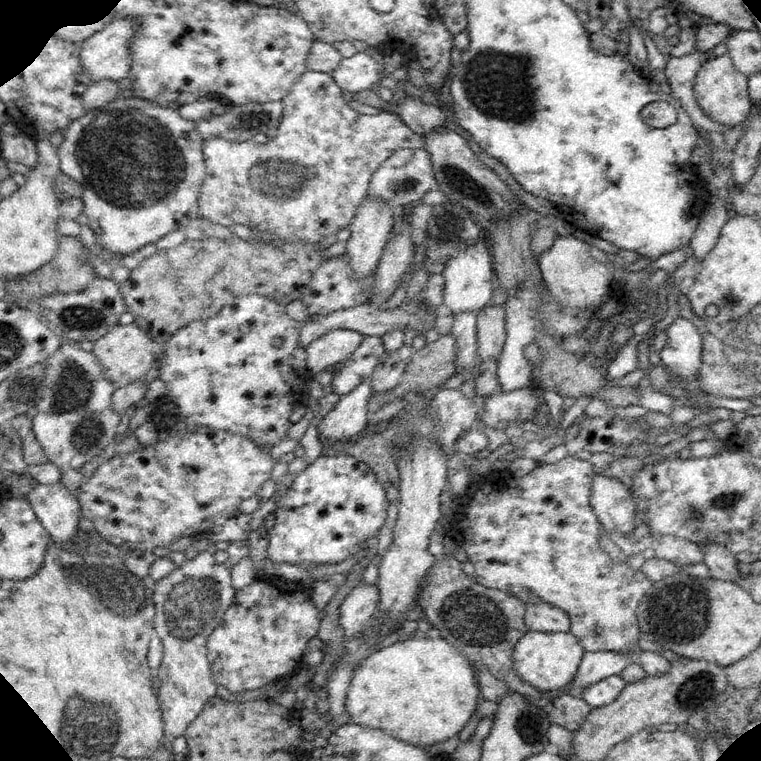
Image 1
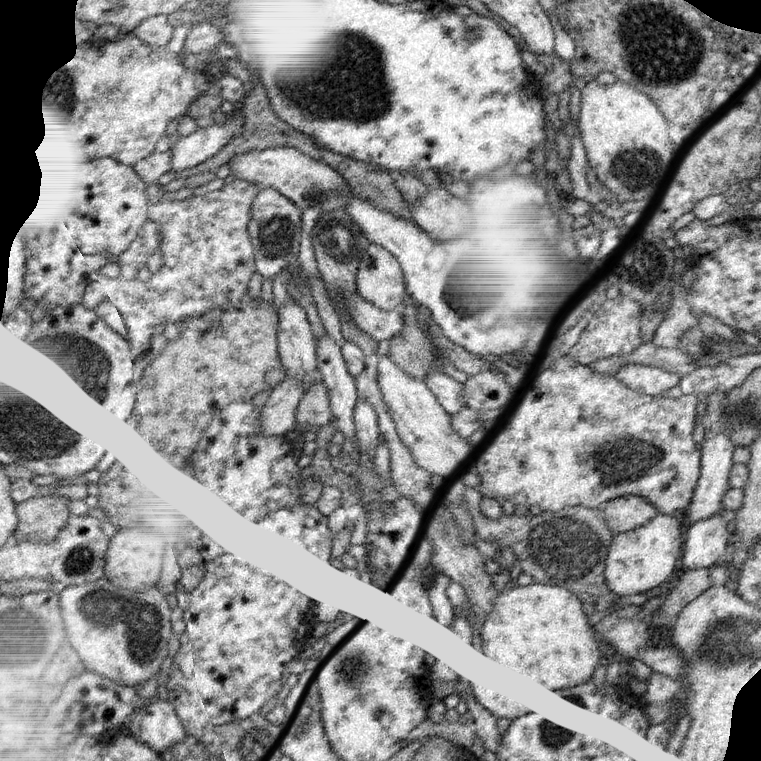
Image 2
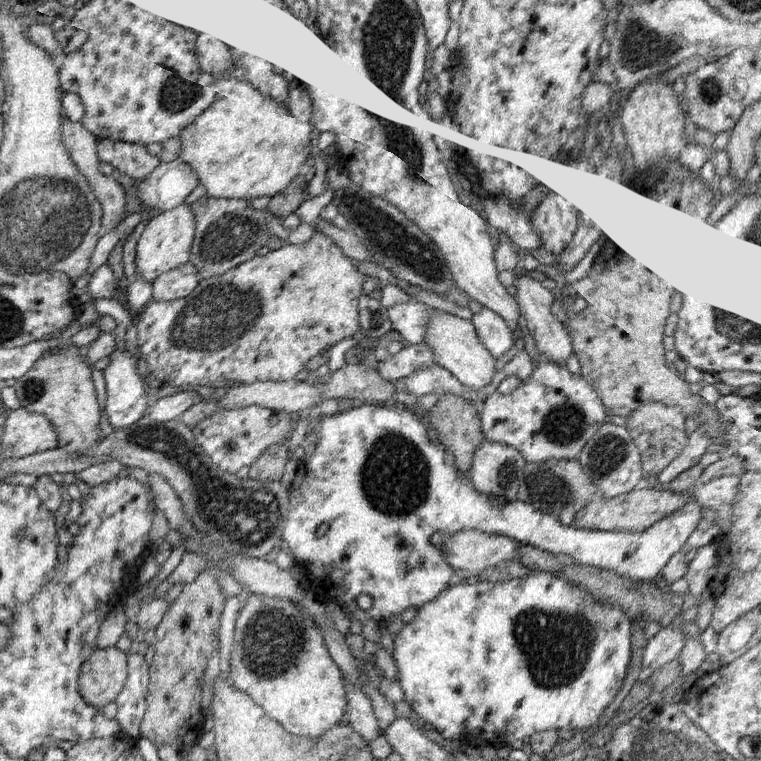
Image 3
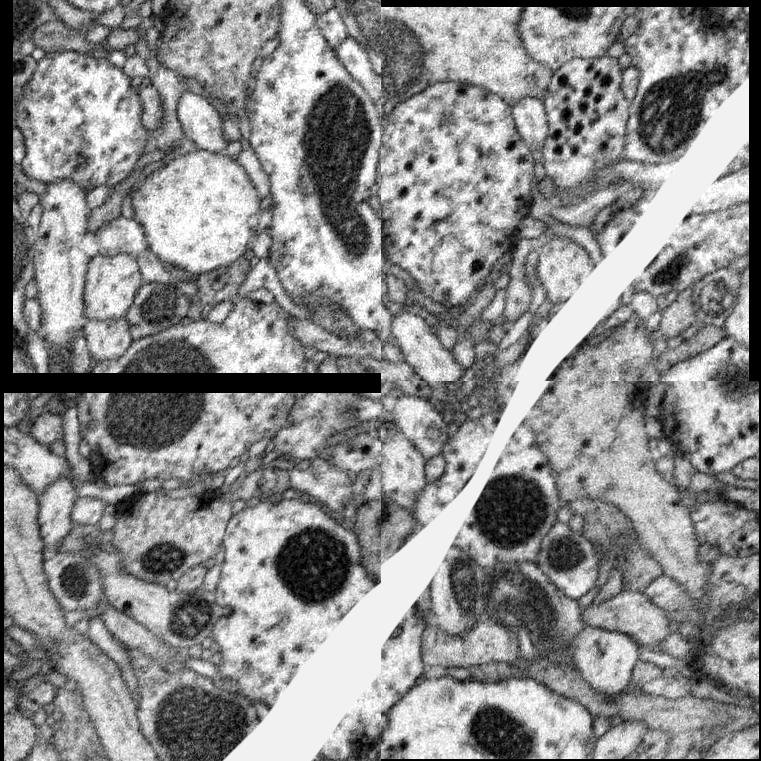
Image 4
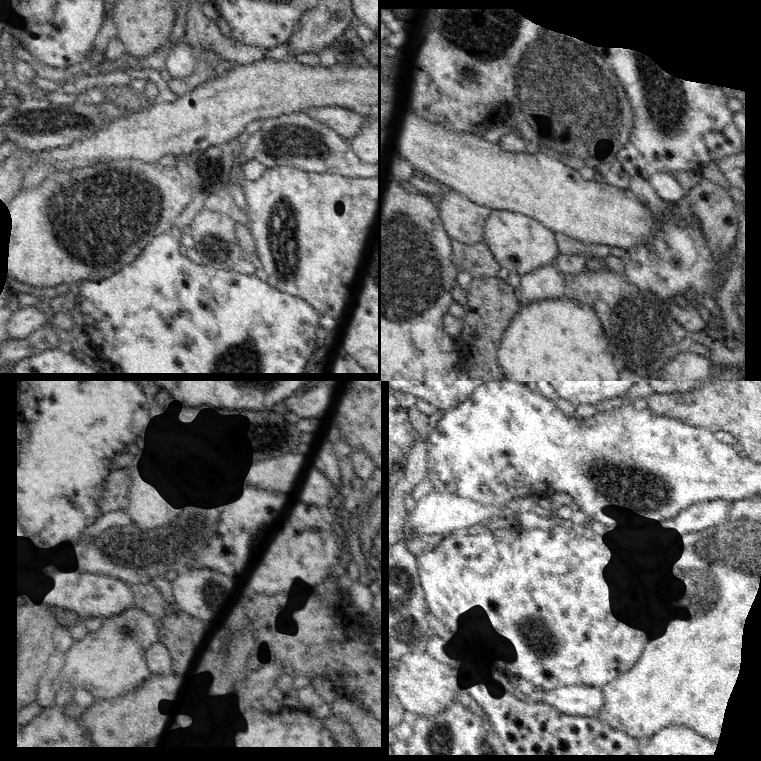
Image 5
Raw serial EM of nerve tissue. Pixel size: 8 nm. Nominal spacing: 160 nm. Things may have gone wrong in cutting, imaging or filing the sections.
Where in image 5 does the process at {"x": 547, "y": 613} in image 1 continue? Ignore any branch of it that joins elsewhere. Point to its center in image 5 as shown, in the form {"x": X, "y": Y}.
{"x": 463, "y": 219}

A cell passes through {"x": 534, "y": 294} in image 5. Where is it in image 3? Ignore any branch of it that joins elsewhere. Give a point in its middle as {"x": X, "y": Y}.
{"x": 168, "y": 186}

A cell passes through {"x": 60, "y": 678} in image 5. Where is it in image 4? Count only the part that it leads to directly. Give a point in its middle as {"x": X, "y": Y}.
{"x": 630, "y": 612}

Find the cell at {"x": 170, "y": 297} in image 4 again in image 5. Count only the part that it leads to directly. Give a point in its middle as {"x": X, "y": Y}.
{"x": 476, "y": 260}

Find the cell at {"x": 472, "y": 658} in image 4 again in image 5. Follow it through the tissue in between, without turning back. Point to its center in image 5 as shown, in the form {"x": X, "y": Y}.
{"x": 154, "y": 499}

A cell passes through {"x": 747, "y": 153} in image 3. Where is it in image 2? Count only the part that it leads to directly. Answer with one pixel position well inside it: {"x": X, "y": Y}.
{"x": 40, "y": 517}

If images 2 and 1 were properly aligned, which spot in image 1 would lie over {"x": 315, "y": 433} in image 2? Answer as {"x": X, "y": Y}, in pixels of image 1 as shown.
{"x": 318, "y": 373}

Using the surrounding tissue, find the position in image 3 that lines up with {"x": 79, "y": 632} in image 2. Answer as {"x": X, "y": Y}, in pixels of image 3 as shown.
{"x": 693, "y": 10}

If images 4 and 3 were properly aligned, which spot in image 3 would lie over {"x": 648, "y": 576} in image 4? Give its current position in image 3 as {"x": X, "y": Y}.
{"x": 693, "y": 474}

